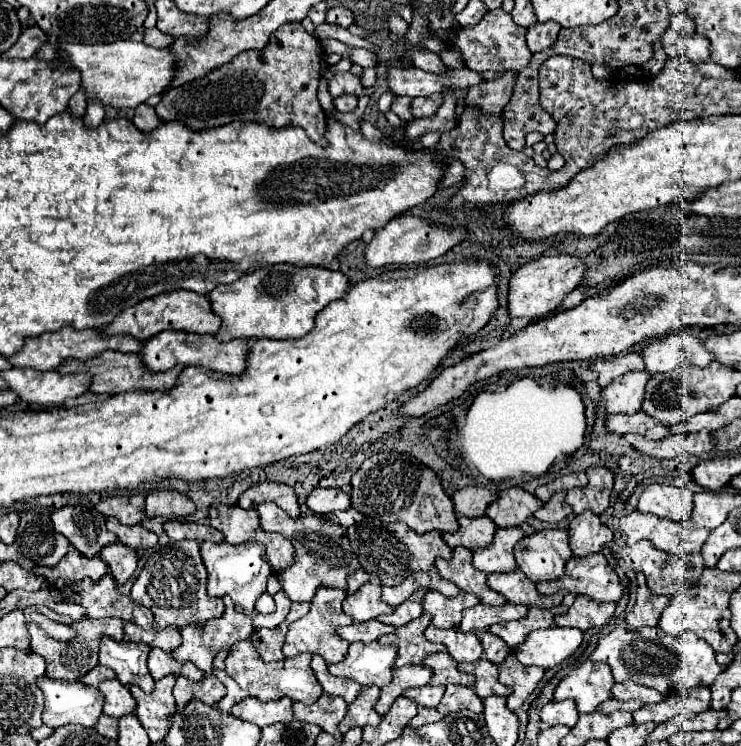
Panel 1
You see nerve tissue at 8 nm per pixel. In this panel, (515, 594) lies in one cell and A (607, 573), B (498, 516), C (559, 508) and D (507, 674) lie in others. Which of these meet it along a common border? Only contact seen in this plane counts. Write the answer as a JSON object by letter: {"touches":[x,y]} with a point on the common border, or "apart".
{"A":{"touches":[549,594]},"B":"apart","C":"apart","D":"apart"}

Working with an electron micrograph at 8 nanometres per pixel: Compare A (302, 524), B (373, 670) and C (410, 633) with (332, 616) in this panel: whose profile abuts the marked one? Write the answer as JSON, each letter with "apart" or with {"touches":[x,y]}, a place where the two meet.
{"A":{"touches":[326,587]},"B":{"touches":[342,658]},"C":"apart"}

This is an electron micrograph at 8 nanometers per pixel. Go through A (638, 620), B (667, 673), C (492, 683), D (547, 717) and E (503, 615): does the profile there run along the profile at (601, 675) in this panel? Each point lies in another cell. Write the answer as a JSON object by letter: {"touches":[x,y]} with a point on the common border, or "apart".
{"A":"apart","B":{"touches":[608,665]},"C":"apart","D":{"touches":[567,699]},"E":"apart"}

